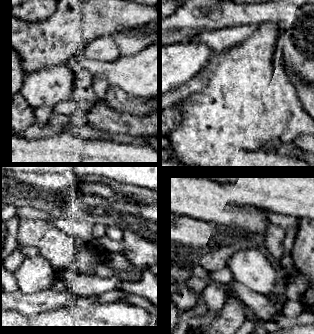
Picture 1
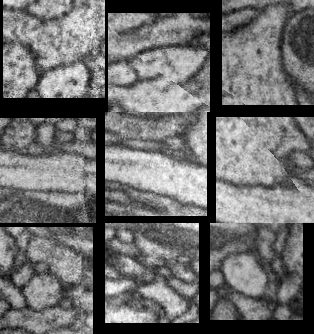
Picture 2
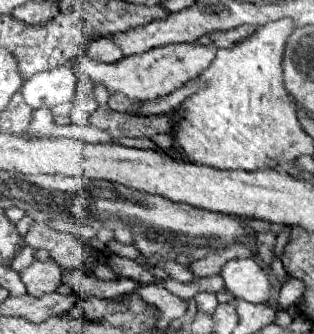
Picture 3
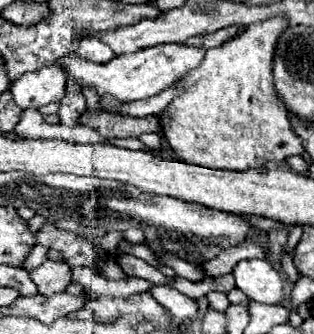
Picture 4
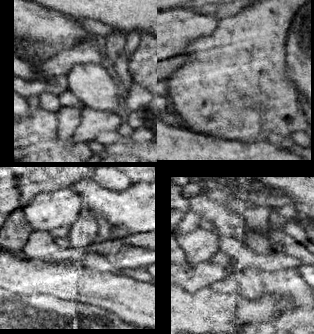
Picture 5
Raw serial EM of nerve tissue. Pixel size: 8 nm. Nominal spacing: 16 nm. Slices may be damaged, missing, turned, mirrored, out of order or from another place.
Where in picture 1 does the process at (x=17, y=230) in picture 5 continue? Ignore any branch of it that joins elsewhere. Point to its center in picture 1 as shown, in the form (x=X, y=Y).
(x=20, y=116)

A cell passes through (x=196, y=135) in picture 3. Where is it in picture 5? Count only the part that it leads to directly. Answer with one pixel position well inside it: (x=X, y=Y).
(x=233, y=86)

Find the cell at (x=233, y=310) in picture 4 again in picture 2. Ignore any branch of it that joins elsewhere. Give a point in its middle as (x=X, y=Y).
(x=226, y=313)

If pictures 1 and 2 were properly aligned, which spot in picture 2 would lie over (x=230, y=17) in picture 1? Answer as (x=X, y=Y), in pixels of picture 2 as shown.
(x=238, y=0)

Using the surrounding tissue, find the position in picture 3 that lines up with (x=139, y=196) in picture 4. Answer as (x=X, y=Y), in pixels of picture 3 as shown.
(x=128, y=196)

